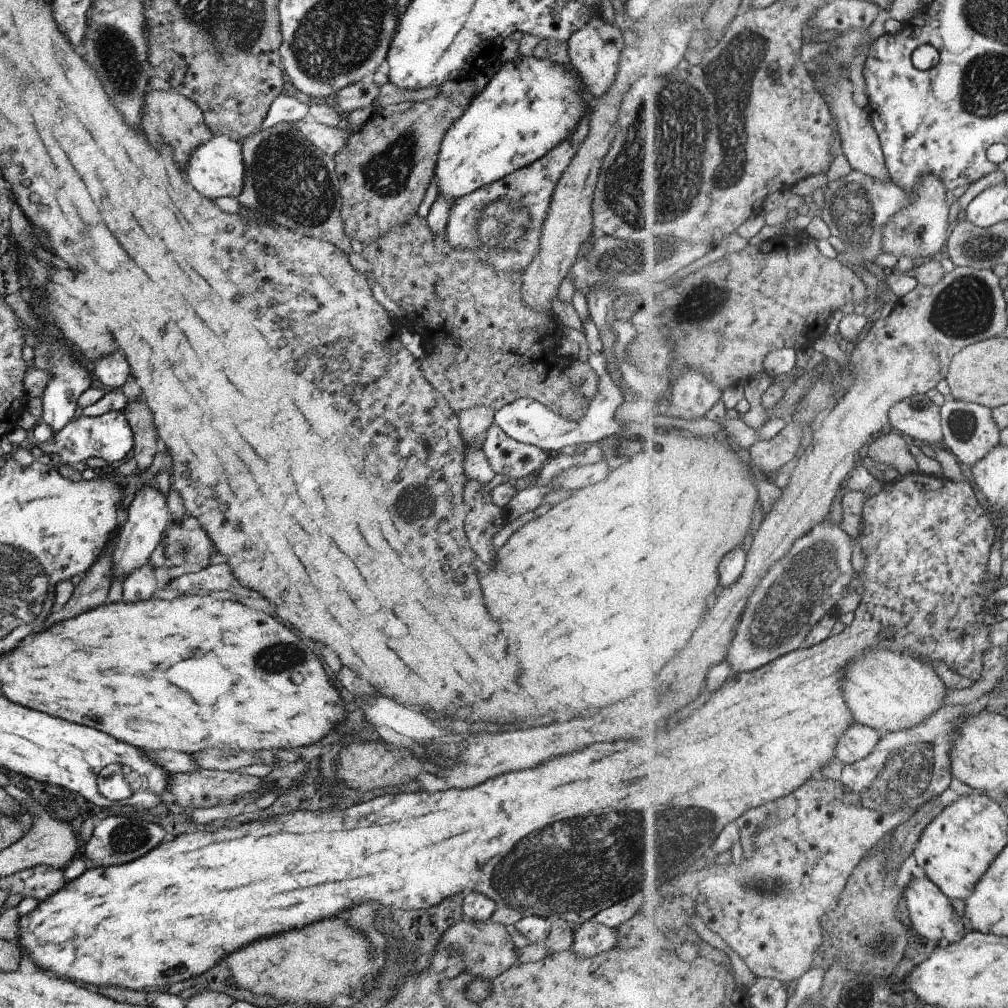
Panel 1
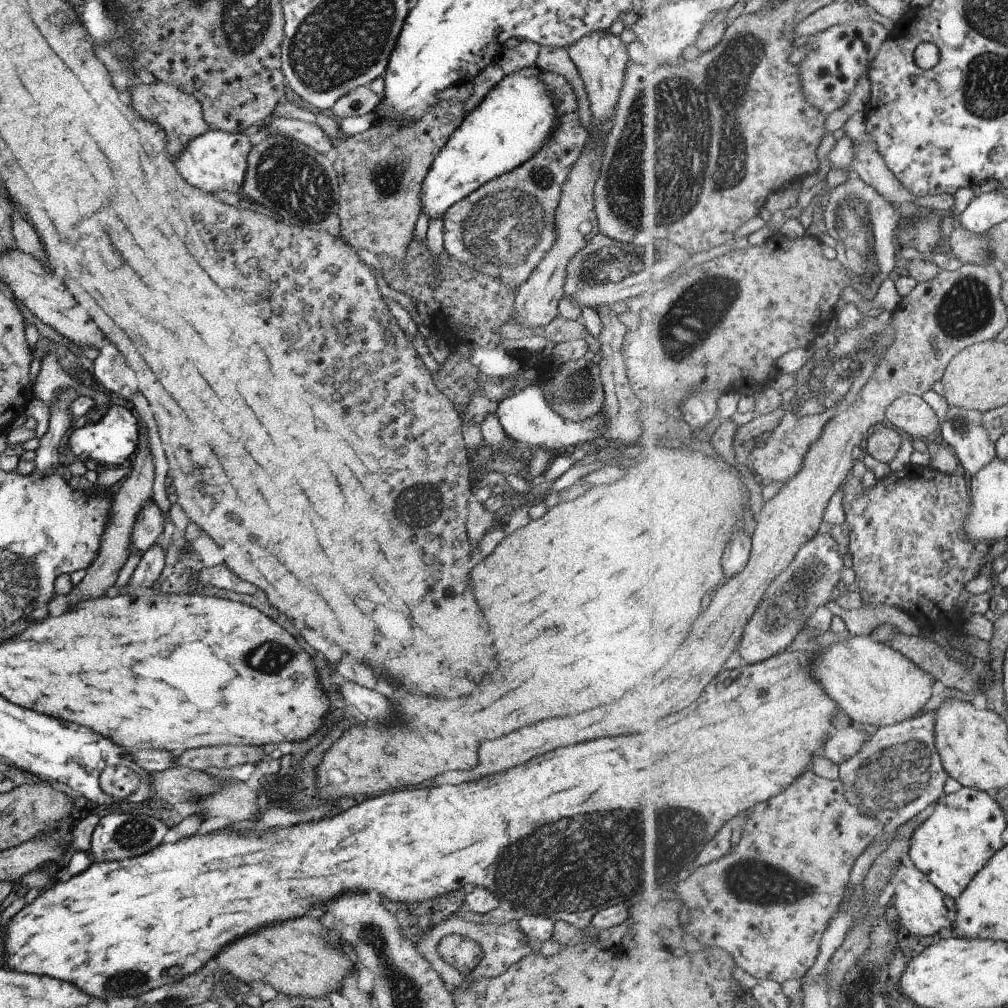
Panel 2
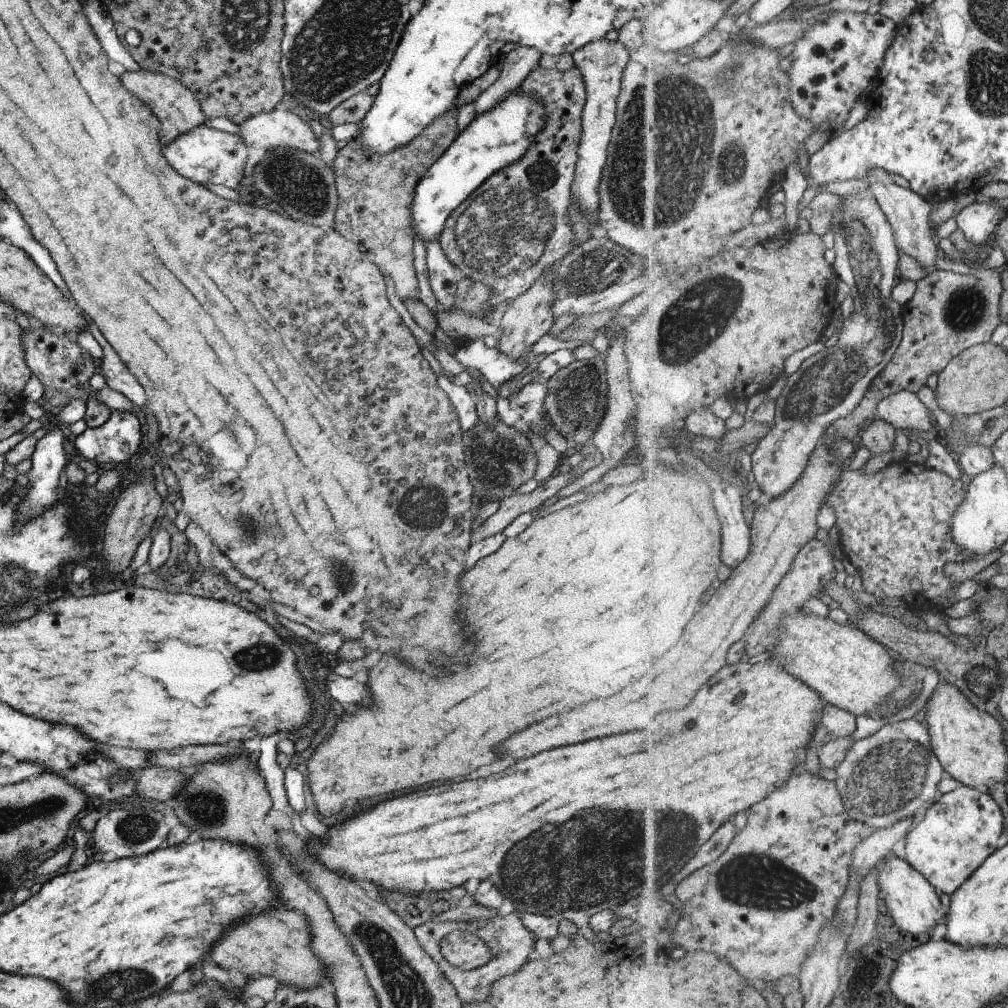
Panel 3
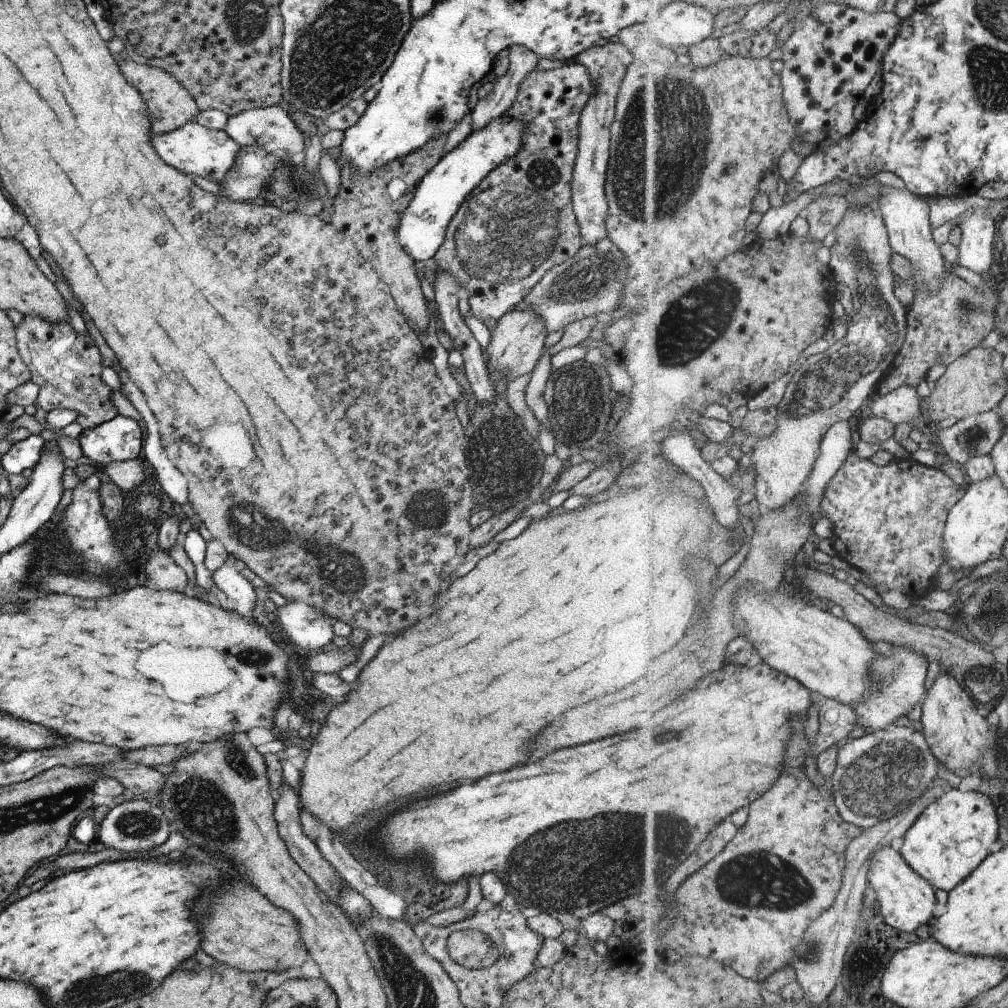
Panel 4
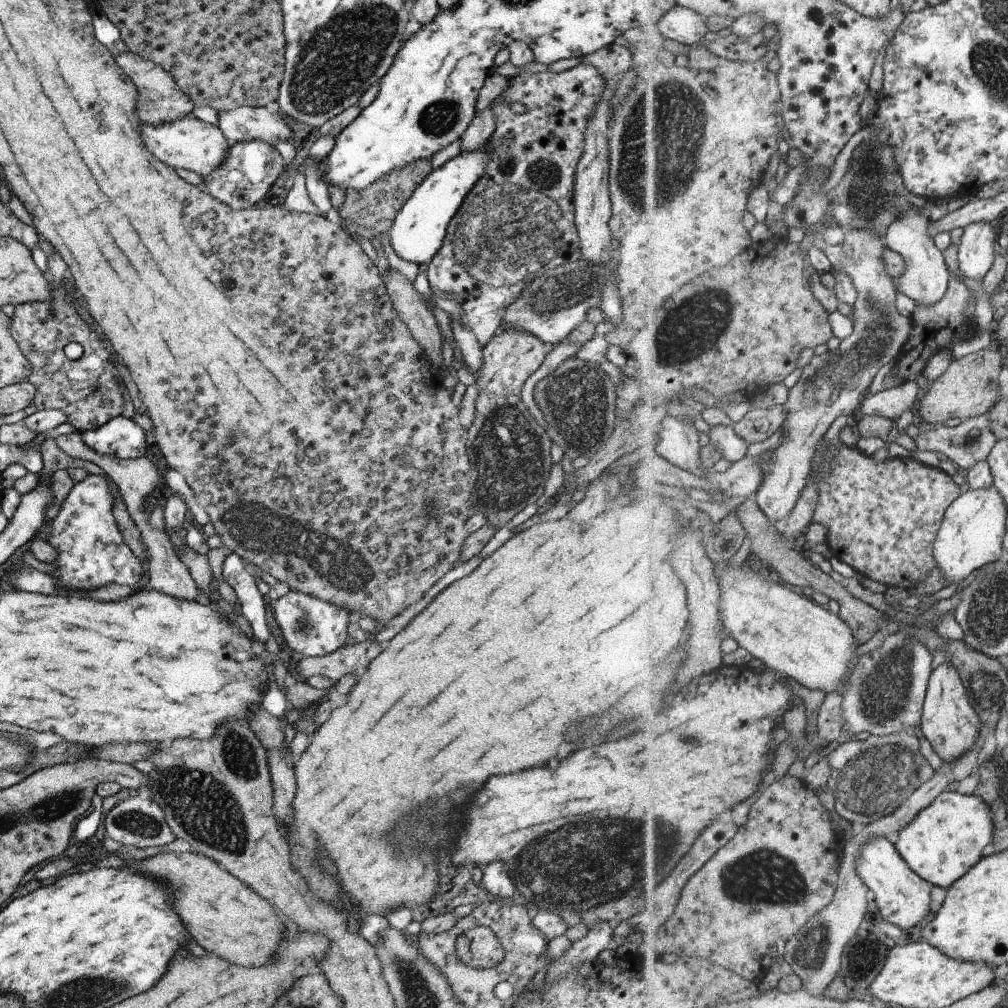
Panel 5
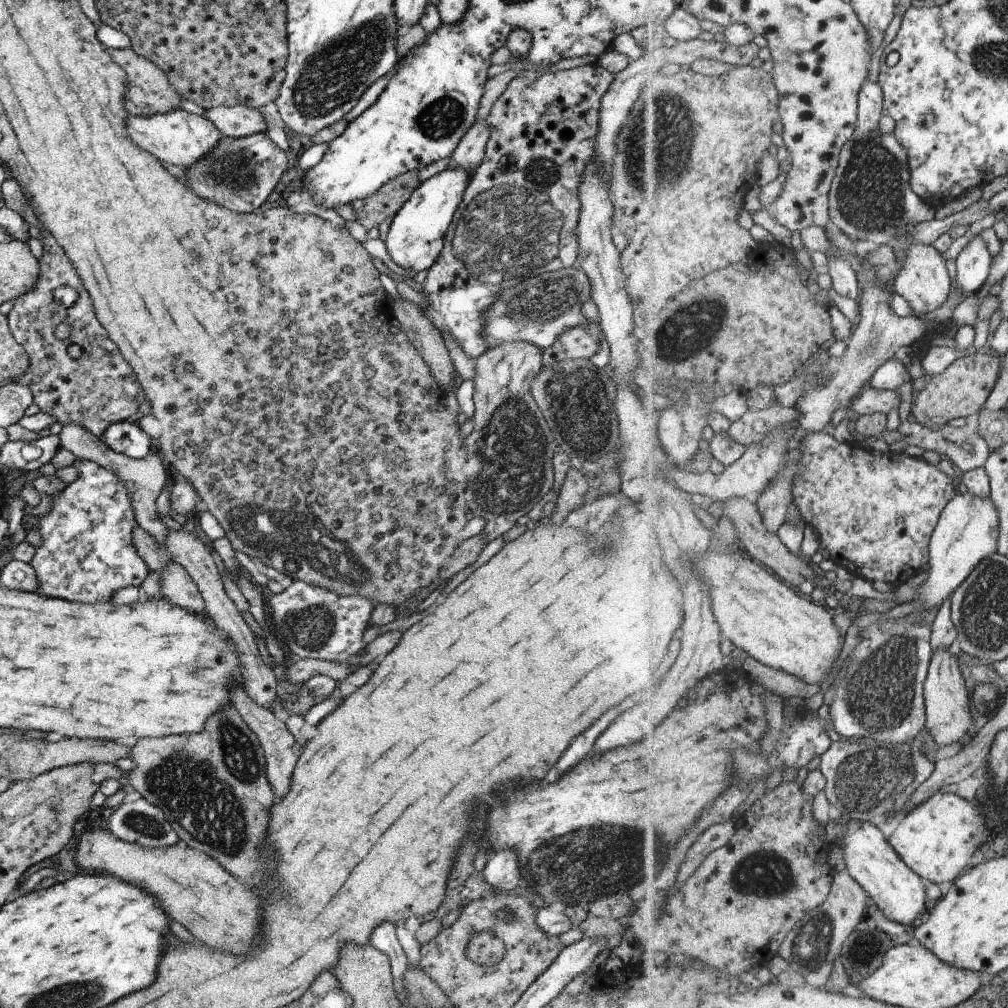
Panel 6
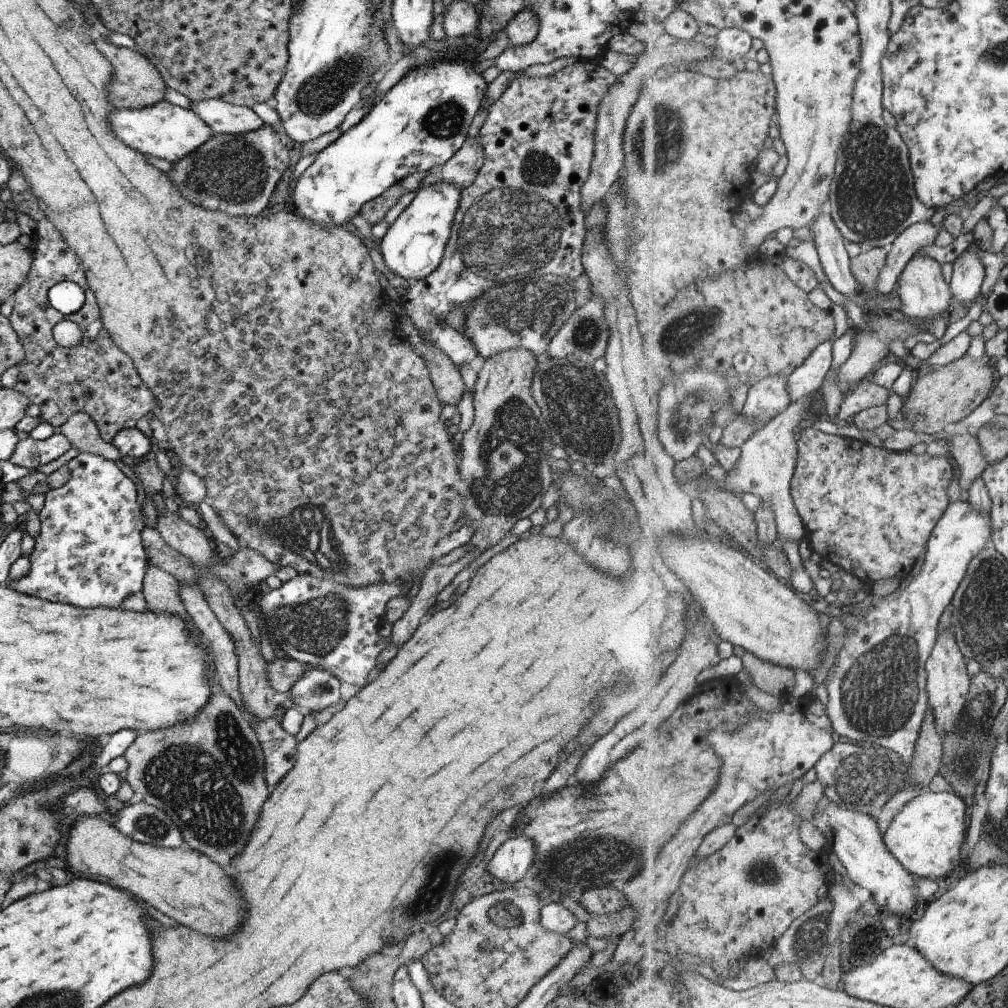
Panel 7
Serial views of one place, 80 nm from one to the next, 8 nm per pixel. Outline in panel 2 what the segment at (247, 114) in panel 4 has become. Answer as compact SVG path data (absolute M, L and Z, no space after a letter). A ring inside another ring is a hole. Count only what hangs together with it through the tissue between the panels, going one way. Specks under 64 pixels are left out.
M279 117L271 119L263 132L265 135L271 133L291 137L323 154L333 147L333 145L337 144L331 142L326 132L314 122Z

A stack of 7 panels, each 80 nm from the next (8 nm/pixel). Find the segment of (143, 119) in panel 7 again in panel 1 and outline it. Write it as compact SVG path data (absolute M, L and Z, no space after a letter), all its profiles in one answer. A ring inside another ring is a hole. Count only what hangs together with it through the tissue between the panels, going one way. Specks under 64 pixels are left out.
M211 136L208 141L200 144L190 152L188 163L183 171L184 178L206 199L214 201L219 196L233 196L241 192L243 186L243 161L241 160L242 140L234 141L228 136Z

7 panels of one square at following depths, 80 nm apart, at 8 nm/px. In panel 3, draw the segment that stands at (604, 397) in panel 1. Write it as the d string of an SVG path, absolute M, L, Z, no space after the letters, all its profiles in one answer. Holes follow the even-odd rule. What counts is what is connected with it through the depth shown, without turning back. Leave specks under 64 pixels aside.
M527 383L514 396L498 398L496 402L496 416L505 426L513 427L522 435L529 431L539 432L547 426L550 418L544 409L544 383Z

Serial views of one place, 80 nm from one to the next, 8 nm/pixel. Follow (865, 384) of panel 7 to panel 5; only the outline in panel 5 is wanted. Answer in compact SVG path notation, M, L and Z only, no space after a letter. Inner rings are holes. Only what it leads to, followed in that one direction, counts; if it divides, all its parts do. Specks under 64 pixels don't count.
M905 381L891 389L867 394L860 406L865 415L884 416L896 420L907 410L911 410L919 398L919 384Z

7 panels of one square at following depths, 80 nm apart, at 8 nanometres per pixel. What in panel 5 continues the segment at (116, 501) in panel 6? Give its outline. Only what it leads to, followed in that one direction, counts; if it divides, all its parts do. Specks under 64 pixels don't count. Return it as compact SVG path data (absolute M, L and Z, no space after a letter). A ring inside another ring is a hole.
M88 474L83 480L76 482L64 498L57 516L46 523L51 528L47 544L58 552L57 560L49 564L59 567L55 572L47 574L64 582L70 590L81 590L81 596L85 596L90 588L98 588L109 582L131 587L141 578L140 560L125 546L122 534L117 530L112 515L112 495L107 482L100 475Z

